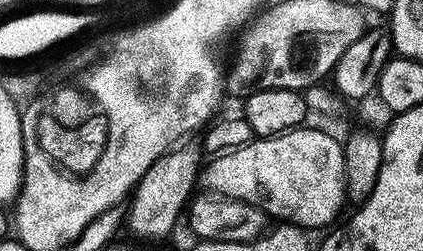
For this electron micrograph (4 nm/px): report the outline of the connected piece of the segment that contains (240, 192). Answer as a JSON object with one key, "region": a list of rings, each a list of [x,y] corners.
{"region":[[[308,126],[281,135],[256,137],[242,149],[215,156],[212,164],[203,168],[202,183],[217,195],[245,199],[284,225],[309,229],[335,224],[340,210],[346,207],[344,149],[341,140],[330,132]]]}

